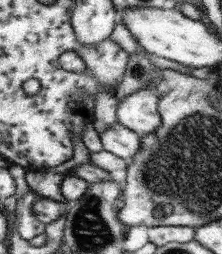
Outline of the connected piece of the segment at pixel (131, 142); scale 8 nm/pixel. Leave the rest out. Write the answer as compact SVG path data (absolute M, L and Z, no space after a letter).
M121 123L112 124L100 137L105 144L104 150L124 159L127 164L143 148L142 136Z

